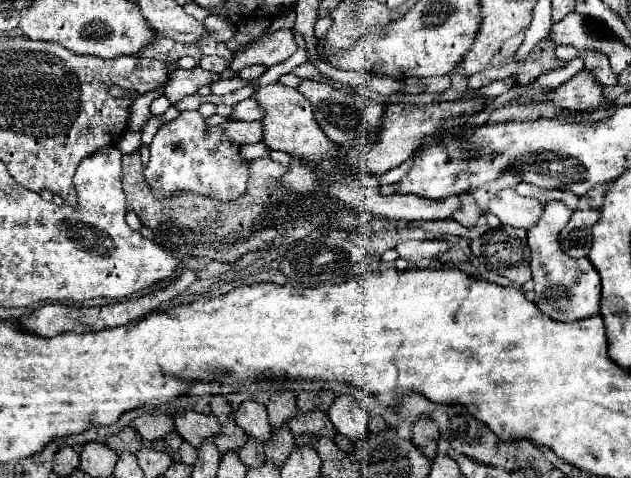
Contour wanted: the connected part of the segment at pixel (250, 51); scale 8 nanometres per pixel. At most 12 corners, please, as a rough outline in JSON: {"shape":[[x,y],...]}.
{"shape":[[291,29],[267,33],[237,55],[231,69],[271,67],[297,51]]}

